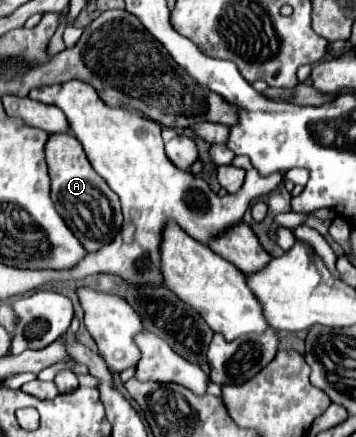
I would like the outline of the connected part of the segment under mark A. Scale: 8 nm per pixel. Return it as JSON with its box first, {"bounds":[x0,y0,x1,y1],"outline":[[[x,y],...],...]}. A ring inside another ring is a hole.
{"bounds":[45,134,123,252],"outline":[[[51,134],[45,154],[51,174],[51,198],[69,230],[79,238],[87,252],[95,252],[113,242],[123,222],[121,202],[107,182],[93,170],[79,140],[71,134]]]}

